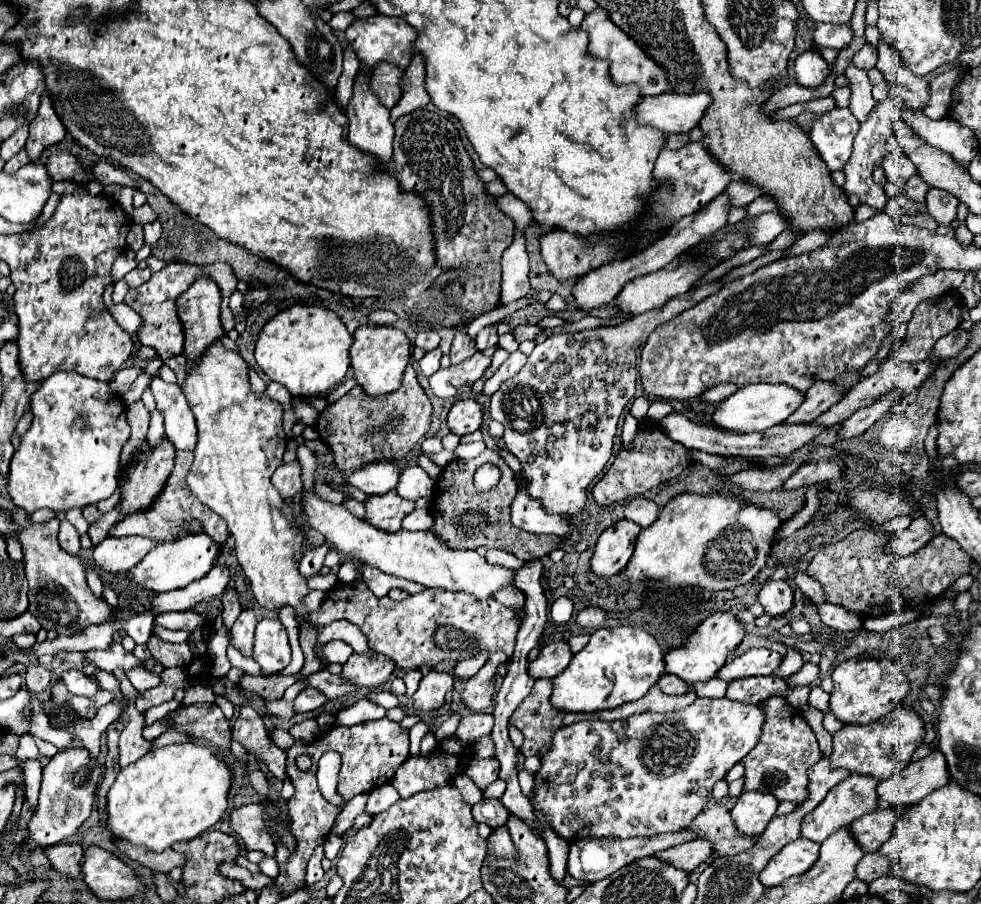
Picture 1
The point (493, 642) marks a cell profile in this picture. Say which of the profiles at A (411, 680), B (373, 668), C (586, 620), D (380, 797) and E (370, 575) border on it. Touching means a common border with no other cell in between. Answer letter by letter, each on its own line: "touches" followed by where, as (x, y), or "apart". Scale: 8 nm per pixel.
A: touches (410, 669)
B: touches (388, 658)
C: apart
D: apart
E: touches (371, 591)

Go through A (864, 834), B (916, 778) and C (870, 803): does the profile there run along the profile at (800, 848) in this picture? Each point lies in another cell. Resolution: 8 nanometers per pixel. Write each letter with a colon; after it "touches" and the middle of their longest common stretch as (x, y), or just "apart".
A: apart
B: apart
C: touches (810, 839)

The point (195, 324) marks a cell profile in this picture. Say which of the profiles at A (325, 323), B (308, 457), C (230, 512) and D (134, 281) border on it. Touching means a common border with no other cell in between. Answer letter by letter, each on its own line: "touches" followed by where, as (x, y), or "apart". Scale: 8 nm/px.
A: apart
B: apart
C: touches (204, 353)
D: apart

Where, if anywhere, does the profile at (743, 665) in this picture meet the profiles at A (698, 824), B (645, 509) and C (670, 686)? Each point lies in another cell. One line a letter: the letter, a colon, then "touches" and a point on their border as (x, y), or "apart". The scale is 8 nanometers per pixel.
A: apart
B: apart
C: apart

